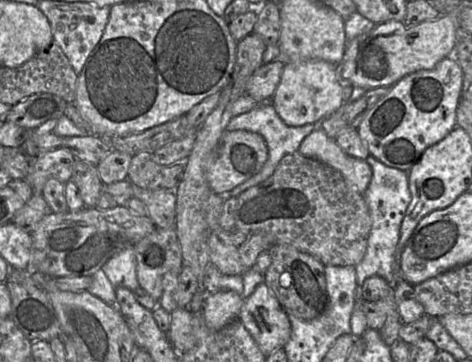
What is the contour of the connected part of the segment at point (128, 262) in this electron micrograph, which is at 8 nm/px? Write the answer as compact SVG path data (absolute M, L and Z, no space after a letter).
M129 248L110 258L101 269L115 288L125 287L133 292L140 287L136 268L134 248Z

